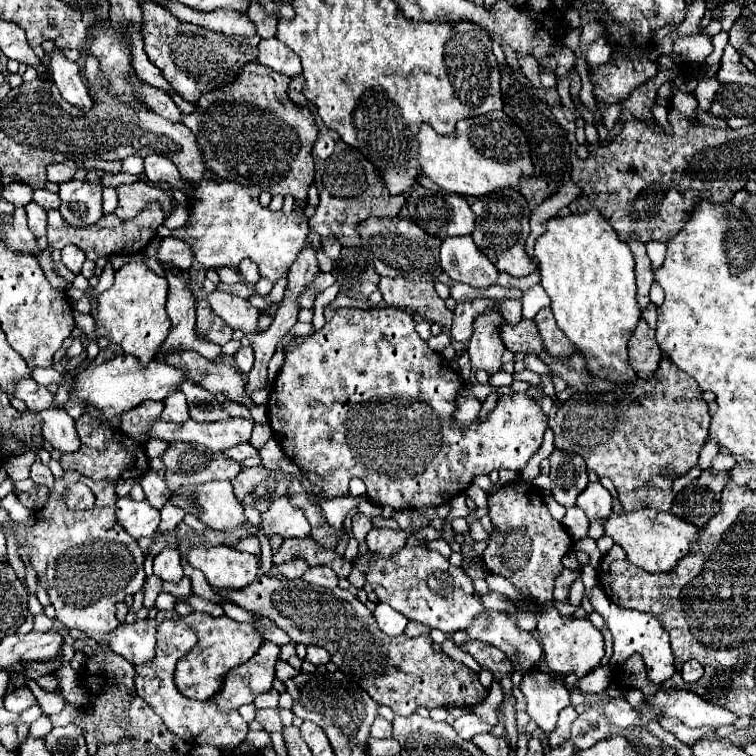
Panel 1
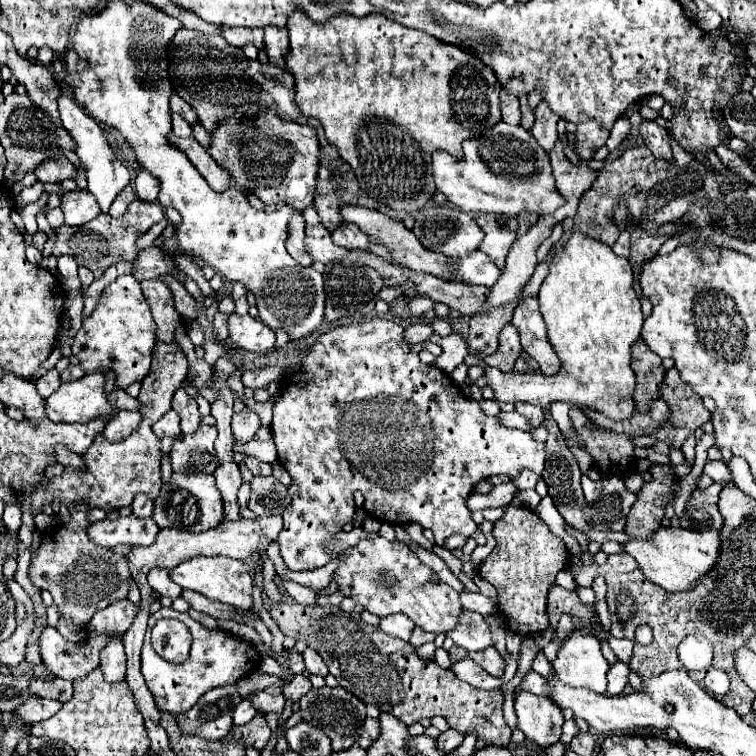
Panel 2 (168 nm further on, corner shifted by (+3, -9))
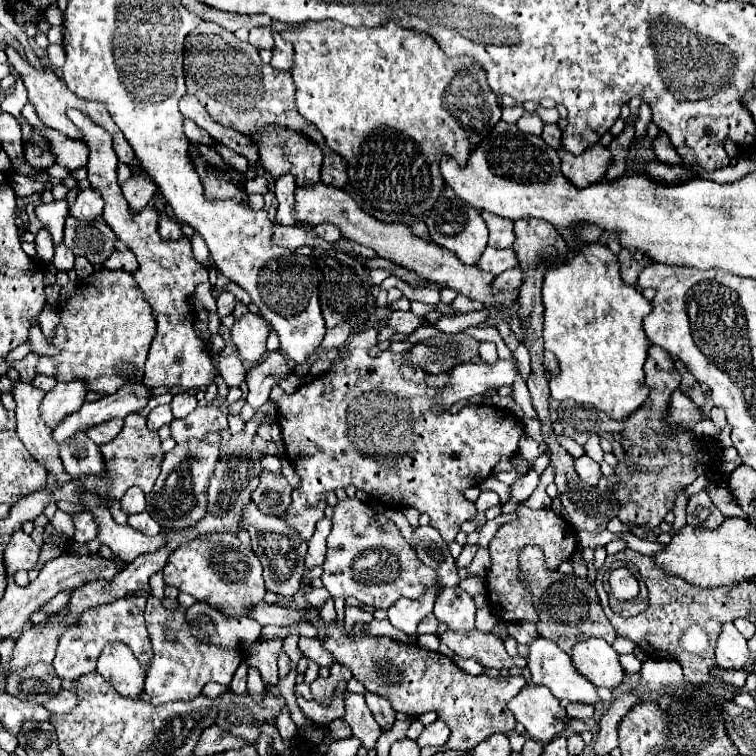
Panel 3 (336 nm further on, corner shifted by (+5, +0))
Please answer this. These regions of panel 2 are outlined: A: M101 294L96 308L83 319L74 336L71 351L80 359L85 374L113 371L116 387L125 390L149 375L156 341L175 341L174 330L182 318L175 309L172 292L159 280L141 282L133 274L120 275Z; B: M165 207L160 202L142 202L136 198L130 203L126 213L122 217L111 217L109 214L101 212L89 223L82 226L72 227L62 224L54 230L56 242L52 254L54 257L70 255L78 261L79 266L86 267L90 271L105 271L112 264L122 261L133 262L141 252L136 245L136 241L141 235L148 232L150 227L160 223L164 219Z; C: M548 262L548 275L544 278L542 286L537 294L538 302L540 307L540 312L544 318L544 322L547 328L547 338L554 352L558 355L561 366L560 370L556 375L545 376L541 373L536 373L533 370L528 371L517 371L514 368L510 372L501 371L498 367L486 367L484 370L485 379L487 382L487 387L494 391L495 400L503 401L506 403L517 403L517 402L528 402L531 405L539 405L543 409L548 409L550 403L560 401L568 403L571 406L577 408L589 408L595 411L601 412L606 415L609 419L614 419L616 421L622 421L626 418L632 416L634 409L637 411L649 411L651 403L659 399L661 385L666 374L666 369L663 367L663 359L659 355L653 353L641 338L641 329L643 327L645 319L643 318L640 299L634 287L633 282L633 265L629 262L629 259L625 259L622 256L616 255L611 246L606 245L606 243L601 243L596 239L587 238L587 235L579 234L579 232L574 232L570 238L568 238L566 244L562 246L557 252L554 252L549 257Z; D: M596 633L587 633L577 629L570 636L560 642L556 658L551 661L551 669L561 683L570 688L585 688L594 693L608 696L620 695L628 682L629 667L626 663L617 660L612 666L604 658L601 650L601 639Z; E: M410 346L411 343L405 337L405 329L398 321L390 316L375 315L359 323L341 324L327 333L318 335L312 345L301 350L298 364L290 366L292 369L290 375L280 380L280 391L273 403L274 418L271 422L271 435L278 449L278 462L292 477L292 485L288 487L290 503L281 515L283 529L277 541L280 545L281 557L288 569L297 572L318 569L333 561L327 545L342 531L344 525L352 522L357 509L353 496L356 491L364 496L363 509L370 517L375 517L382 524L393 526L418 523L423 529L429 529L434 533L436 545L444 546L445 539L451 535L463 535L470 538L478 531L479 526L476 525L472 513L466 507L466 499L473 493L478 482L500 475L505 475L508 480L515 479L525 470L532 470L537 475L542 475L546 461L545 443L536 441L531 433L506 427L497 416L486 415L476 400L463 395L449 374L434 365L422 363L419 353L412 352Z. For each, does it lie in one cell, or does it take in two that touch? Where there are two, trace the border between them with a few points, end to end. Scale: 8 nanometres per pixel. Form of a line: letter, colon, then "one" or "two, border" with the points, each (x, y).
A: two, border (141, 282), (141, 293), (149, 305), (155, 323), (157, 339)
B: one
C: two, border (640, 338), (630, 348), (630, 367), (635, 377), (632, 396), (635, 407)
D: two, border (611, 666), (606, 672), (605, 693)
E: one

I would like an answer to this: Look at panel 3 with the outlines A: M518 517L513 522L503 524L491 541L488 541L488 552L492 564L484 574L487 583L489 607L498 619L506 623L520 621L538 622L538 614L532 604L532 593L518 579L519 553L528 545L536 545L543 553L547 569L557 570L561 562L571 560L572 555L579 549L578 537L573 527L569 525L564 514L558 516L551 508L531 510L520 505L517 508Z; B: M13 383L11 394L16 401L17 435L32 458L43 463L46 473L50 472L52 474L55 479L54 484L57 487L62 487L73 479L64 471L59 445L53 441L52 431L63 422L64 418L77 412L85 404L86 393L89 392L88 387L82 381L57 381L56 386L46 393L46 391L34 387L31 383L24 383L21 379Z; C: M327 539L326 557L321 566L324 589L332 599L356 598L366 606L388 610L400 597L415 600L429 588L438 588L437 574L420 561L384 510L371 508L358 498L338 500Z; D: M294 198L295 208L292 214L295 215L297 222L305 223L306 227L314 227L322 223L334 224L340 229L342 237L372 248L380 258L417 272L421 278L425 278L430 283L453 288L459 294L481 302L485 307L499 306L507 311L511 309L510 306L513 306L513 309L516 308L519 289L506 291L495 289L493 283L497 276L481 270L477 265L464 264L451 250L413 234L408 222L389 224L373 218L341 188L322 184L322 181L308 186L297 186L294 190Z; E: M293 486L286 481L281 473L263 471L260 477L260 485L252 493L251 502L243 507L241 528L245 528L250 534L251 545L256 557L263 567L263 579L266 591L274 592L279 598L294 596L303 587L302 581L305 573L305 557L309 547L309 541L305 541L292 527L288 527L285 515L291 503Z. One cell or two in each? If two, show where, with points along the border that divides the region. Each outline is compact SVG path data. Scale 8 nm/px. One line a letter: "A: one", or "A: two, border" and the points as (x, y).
A: one
B: two, border (47, 393), (39, 404), (39, 413), (43, 423), (52, 430)
C: one
D: one
E: two, border (251, 502), (263, 513), (284, 517)

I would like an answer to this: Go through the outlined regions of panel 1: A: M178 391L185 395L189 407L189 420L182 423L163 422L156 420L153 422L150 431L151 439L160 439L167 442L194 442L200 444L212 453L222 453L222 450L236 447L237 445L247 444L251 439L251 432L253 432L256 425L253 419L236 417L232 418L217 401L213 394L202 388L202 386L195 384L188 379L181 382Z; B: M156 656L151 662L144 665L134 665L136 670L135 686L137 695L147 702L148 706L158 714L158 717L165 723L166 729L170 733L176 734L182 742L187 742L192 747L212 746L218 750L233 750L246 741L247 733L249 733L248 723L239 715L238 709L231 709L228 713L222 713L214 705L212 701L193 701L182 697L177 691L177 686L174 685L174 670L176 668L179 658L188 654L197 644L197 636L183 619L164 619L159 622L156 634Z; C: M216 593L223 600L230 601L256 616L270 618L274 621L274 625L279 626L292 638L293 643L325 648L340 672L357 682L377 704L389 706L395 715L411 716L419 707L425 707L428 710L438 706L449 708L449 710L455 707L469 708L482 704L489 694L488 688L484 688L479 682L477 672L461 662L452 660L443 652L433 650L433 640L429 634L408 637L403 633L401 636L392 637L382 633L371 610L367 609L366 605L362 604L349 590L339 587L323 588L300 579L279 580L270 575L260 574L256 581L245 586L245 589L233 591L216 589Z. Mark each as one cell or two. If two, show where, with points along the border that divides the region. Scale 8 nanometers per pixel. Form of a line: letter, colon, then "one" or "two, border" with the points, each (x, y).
A: two, border (190, 417), (199, 422), (215, 421), (229, 417)
B: one
C: one

